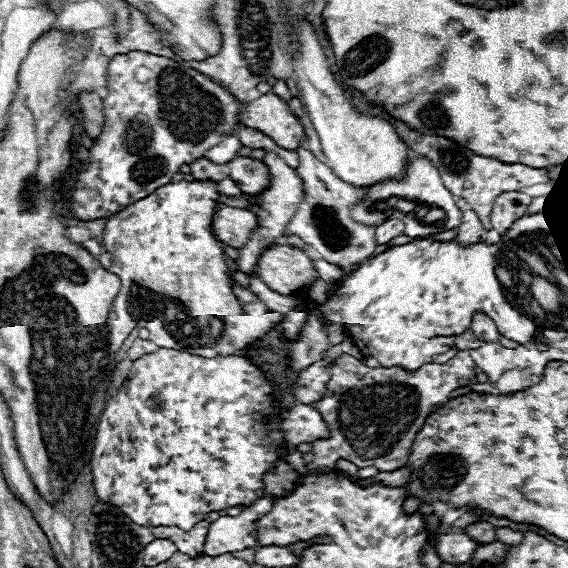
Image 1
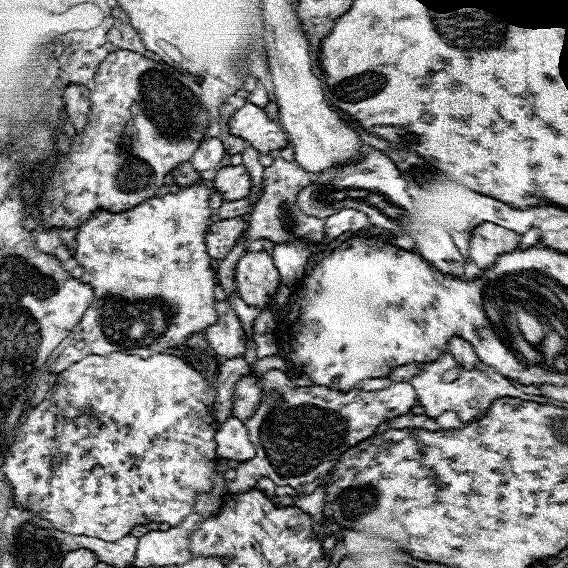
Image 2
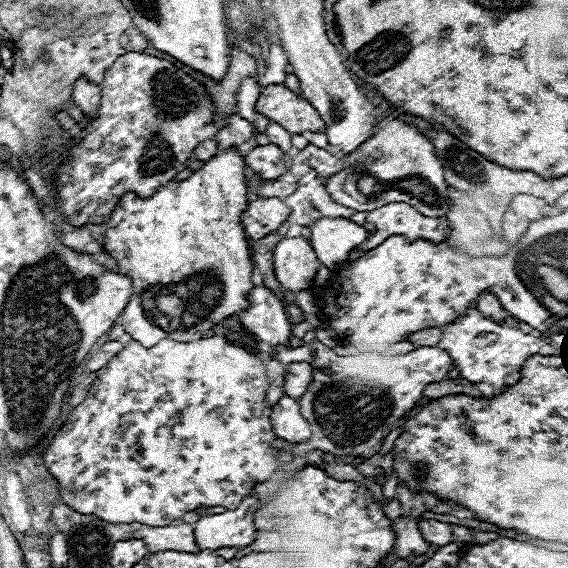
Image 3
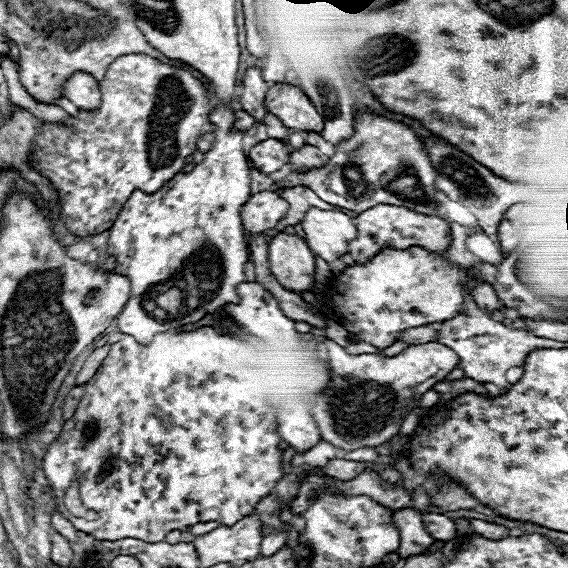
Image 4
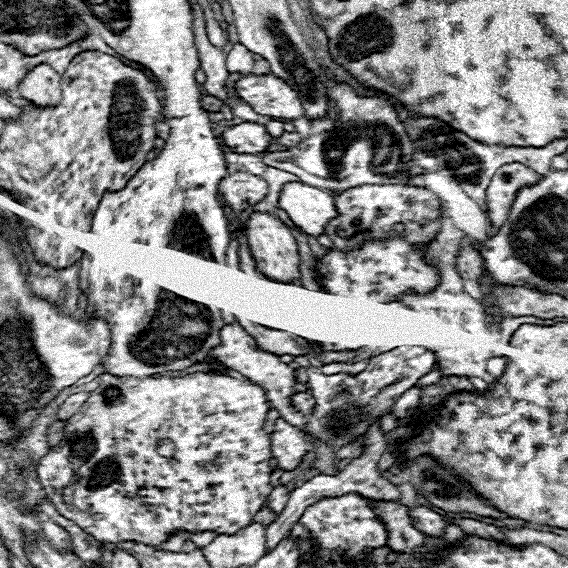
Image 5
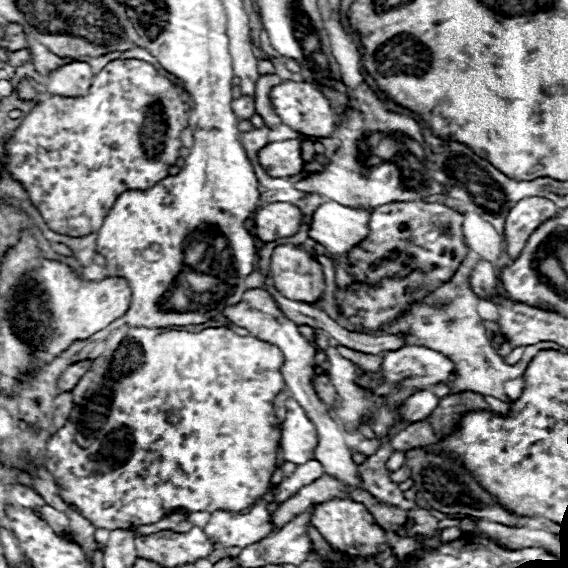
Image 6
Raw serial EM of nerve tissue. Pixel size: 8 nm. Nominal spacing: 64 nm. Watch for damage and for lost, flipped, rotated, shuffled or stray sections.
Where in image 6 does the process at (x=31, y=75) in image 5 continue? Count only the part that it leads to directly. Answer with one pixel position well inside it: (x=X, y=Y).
(x=73, y=79)

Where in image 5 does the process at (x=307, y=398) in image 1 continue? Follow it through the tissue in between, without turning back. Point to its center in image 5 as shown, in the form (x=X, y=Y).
(x=307, y=404)

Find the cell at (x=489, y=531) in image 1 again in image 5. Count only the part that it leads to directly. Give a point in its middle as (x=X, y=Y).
(x=429, y=522)

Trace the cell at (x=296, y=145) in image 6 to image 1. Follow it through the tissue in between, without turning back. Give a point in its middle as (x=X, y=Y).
(x=251, y=175)

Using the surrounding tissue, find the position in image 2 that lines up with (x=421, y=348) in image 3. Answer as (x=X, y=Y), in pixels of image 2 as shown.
(x=385, y=385)

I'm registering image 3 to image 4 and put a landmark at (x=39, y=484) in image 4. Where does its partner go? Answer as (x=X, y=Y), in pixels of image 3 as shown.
(x=37, y=473)

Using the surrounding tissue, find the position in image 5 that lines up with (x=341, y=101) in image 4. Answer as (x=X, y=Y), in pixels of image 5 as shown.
(x=320, y=88)

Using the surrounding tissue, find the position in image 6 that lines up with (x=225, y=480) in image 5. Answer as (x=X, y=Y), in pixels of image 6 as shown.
(x=230, y=456)

